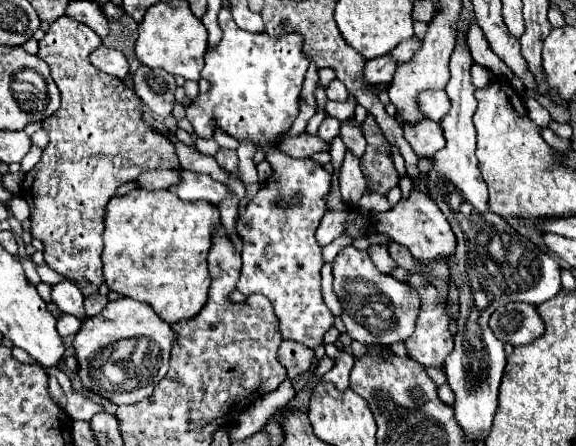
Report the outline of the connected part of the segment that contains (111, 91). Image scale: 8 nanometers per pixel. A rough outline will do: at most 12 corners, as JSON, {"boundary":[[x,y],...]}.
{"boundary":[[67,16],[37,56],[63,100],[19,190],[47,266],[104,283],[109,198],[179,168],[141,102]]}

